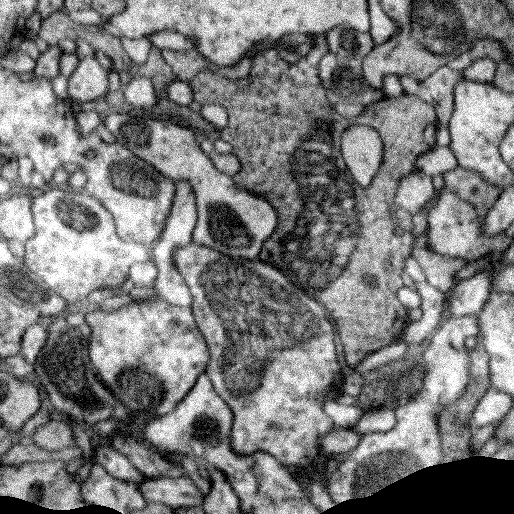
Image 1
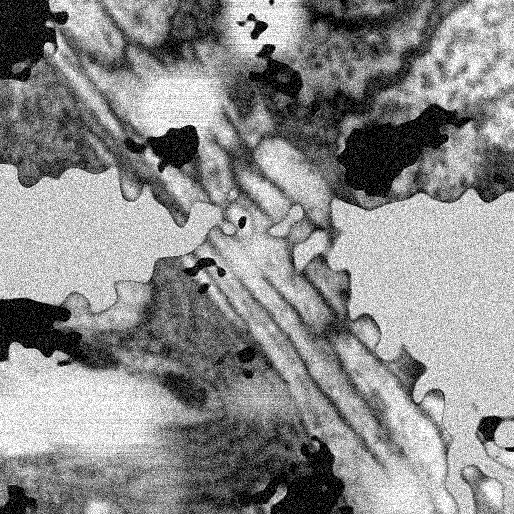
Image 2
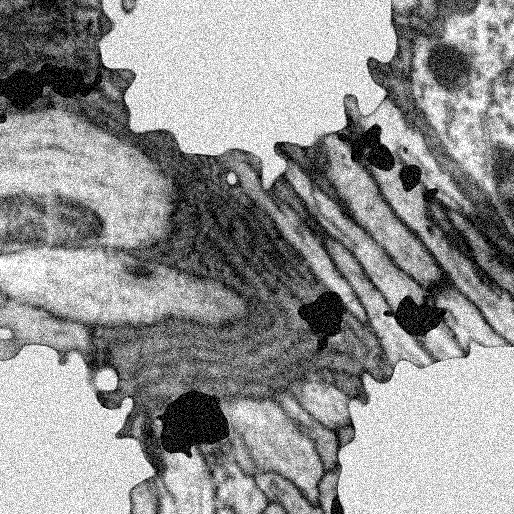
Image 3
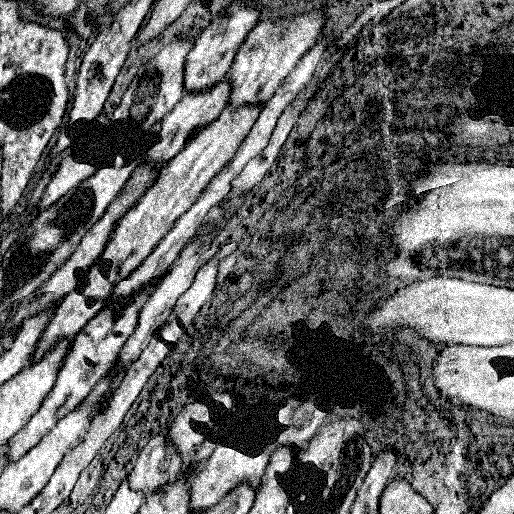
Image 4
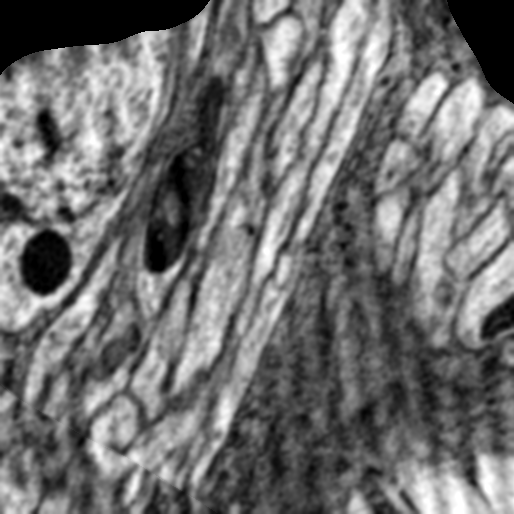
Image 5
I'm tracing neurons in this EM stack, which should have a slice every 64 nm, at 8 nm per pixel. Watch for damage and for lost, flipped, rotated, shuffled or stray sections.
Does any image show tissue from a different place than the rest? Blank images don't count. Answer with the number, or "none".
1

